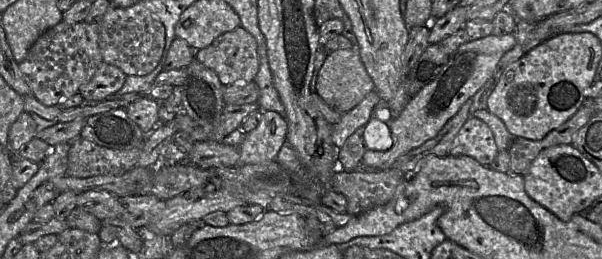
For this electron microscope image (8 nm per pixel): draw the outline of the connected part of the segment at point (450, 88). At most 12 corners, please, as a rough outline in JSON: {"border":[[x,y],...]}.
{"border":[[515,34],[461,45],[386,122],[361,165],[390,169],[435,137],[493,77]]}

